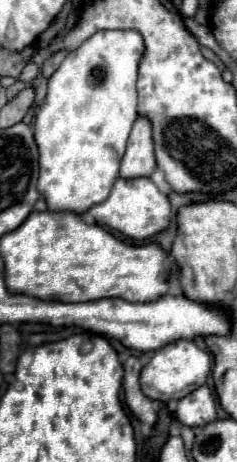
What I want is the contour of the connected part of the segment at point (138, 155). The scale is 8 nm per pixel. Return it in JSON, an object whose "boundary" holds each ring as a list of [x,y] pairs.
{"boundary":[[[139,117],[133,123],[127,151],[121,159],[119,177],[123,179],[137,179],[137,177],[151,177],[155,171],[155,153],[153,153],[153,137],[151,137],[151,123]]]}

